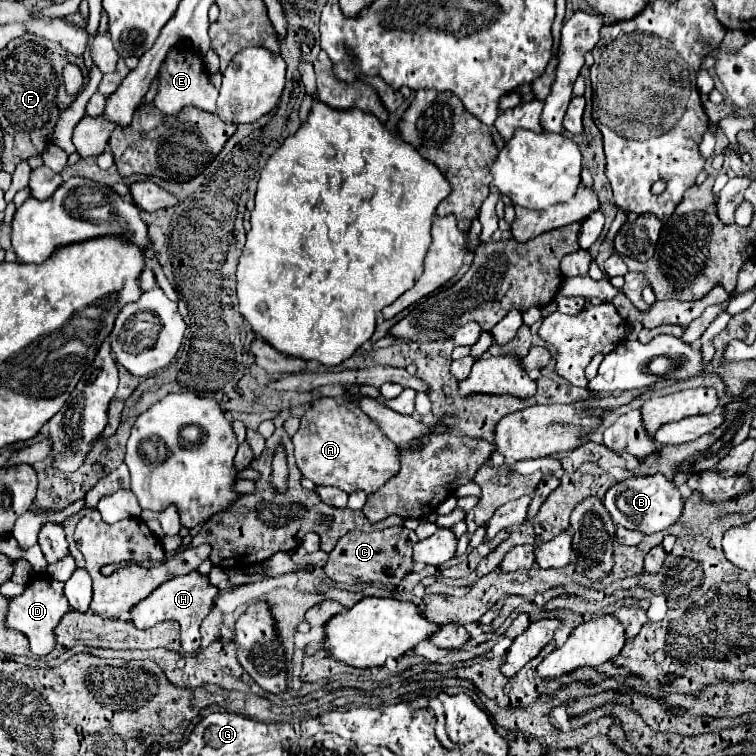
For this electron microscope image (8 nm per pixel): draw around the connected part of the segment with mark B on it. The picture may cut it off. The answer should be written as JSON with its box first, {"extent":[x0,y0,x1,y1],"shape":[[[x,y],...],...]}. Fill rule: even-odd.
{"extent":[603,474,683,534],"shape":[[[663,474],[631,476],[621,482],[615,482],[603,496],[603,504],[609,510],[615,524],[631,528],[631,530],[639,530],[643,534],[667,530],[671,524],[677,522],[683,510],[683,498],[679,490]]]}

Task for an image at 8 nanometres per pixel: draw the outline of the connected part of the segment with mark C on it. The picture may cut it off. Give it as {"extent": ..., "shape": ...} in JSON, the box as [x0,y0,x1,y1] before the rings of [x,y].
{"extent":[323,526,417,586],"shape":[[[393,526],[379,532],[347,532],[331,550],[323,570],[335,582],[381,582],[385,586],[399,584],[411,572],[413,546],[417,542],[417,534],[405,526]]]}

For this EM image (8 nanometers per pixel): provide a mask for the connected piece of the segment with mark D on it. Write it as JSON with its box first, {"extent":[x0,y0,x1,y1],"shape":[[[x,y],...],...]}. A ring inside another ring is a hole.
{"extent":[5,574,69,656],"shape":[[[33,574],[31,580],[25,584],[25,592],[21,596],[9,598],[5,624],[7,628],[19,630],[29,638],[31,650],[35,656],[45,656],[53,650],[53,644],[55,644],[53,628],[67,610],[69,610],[69,602],[67,602],[67,596],[63,594],[63,582],[47,574]]]}

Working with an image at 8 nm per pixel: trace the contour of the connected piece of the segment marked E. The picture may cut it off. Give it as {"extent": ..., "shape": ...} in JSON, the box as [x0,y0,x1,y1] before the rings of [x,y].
{"extent":[153,46,217,116],"shape":[[[179,46],[171,48],[167,54],[163,66],[161,66],[161,82],[159,82],[159,92],[153,100],[153,104],[167,116],[177,114],[185,106],[195,106],[205,112],[215,112],[215,100],[217,100],[217,90],[209,82],[207,68],[203,66],[201,56],[195,50],[179,50]]]}

